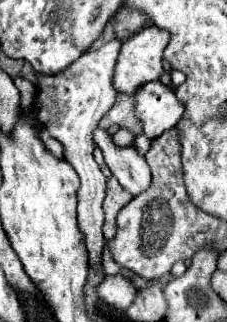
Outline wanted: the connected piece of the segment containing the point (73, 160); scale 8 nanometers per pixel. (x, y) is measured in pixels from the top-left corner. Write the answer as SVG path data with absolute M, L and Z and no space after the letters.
M113 39L105 43L97 51L87 51L81 59L71 63L71 67L65 67L59 71L59 75L43 75L37 73L37 93L35 93L35 109L37 119L43 123L43 127L49 131L51 137L55 137L63 149L65 159L73 165L81 179L79 189L79 227L83 231L83 241L89 257L89 267L101 265L101 253L105 245L105 237L101 233L103 227L103 199L105 199L105 185L107 179L101 173L97 161L93 159L93 131L101 117L113 107L117 91L113 89L113 71L117 63L117 55L121 49L121 41Z

